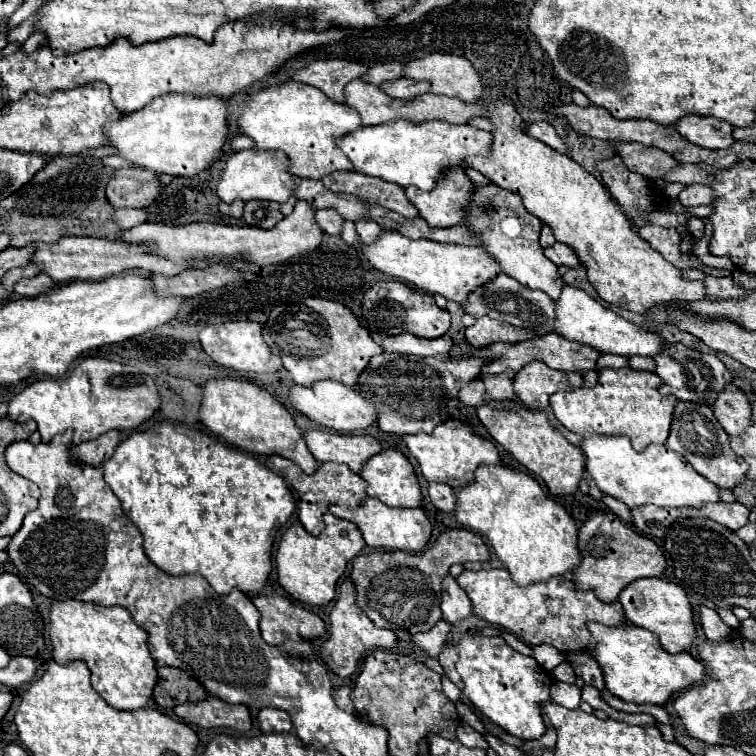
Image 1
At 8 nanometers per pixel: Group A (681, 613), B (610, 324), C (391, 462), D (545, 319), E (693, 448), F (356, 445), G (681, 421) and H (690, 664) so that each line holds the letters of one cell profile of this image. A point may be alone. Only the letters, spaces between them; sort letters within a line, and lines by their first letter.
A
B
C
D
E G
F
H

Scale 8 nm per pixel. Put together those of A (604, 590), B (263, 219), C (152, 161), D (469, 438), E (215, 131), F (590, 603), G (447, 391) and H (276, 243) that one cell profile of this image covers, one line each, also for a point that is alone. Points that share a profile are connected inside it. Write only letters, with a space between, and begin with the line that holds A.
A
B
C E
D
F
G
H

